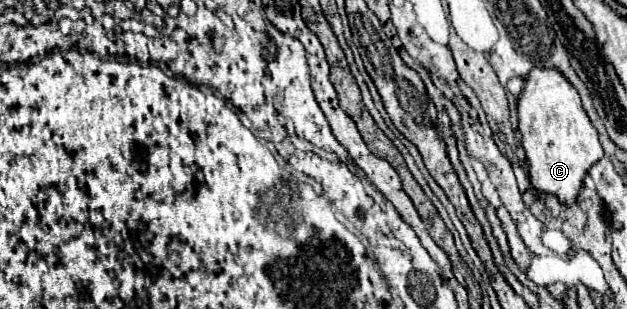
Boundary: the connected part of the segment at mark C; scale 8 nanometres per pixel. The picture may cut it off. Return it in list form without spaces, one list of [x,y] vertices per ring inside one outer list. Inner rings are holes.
[[[533,67],[519,95],[517,109],[533,189],[555,193],[567,205],[575,203],[589,167],[603,157],[597,129],[581,105],[579,91],[555,67]]]

